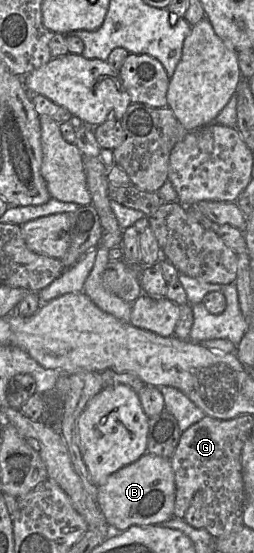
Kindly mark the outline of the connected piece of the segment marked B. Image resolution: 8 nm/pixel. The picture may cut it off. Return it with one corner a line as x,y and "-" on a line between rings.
145,453
98,486
97,504
113,532
123,532
133,525
157,525
170,520
175,497
175,474
170,459

